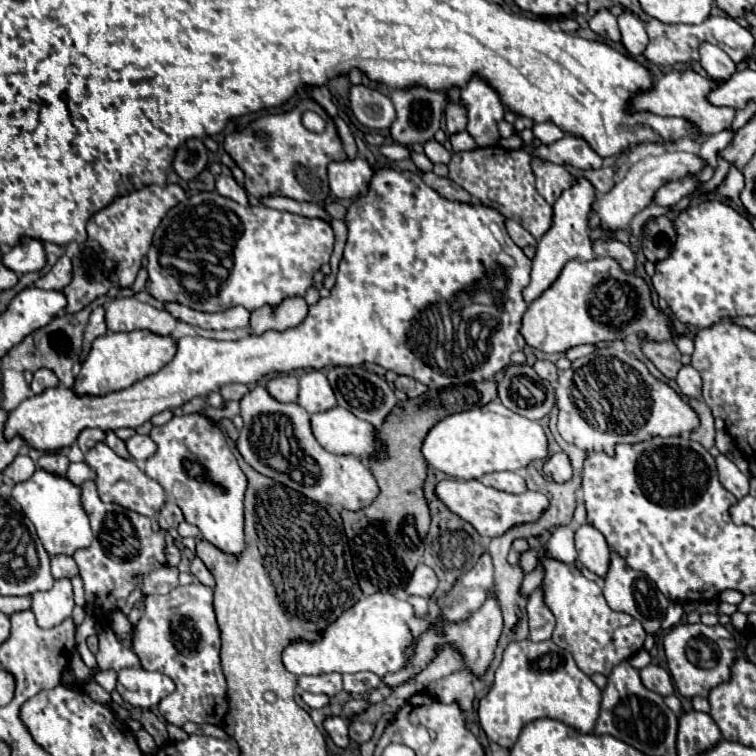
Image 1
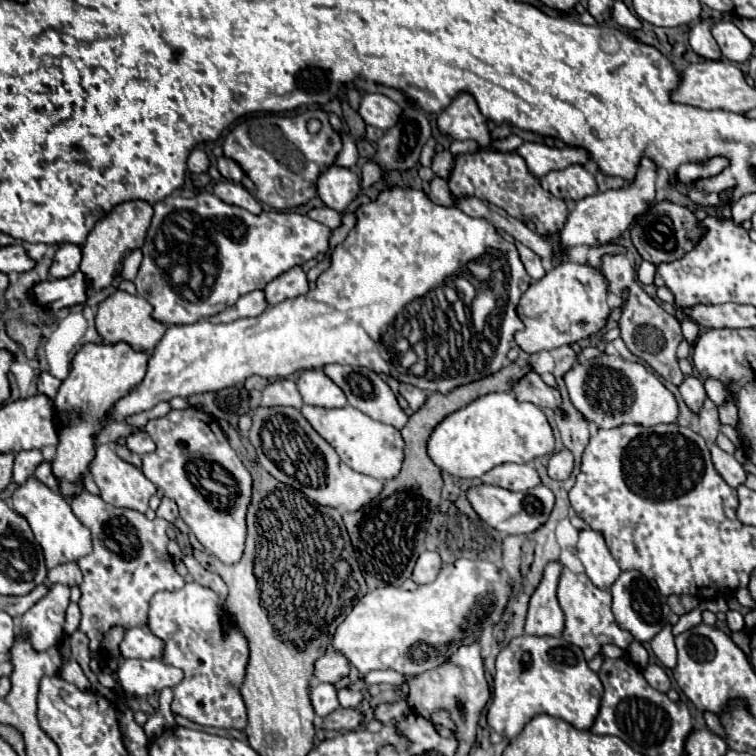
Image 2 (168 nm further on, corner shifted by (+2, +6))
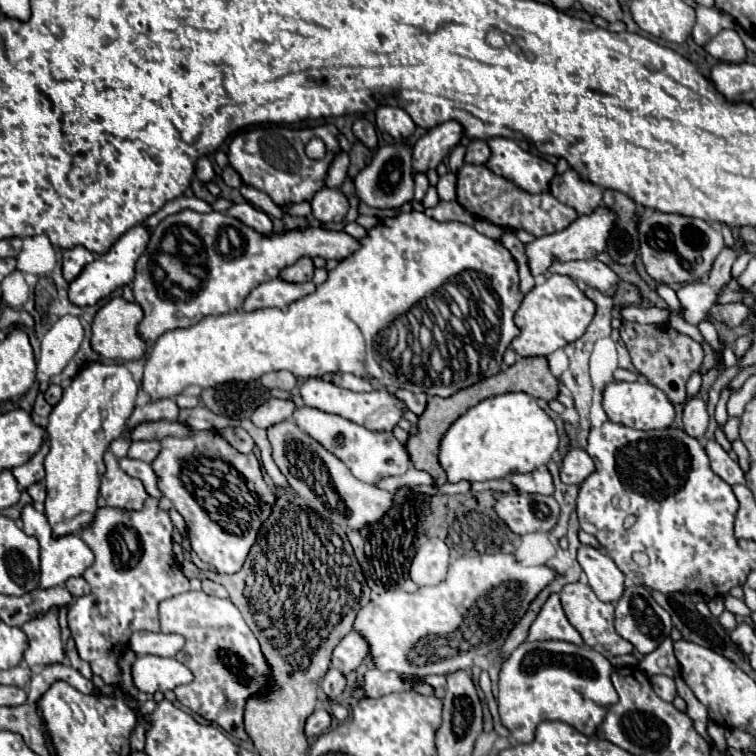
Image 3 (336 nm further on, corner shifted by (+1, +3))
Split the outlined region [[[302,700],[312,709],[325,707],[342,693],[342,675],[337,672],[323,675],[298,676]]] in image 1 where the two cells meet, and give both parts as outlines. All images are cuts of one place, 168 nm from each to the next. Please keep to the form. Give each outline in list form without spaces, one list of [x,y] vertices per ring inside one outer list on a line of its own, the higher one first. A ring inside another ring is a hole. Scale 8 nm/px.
[[[337,672],[323,675],[301,675],[298,676],[298,689],[302,692],[323,693],[335,699],[342,693],[342,675]]]
[[[302,692],[301,693],[302,700],[312,709],[317,710],[322,707],[325,707],[333,701],[333,698],[330,698],[328,695],[317,694],[317,693],[309,693]]]

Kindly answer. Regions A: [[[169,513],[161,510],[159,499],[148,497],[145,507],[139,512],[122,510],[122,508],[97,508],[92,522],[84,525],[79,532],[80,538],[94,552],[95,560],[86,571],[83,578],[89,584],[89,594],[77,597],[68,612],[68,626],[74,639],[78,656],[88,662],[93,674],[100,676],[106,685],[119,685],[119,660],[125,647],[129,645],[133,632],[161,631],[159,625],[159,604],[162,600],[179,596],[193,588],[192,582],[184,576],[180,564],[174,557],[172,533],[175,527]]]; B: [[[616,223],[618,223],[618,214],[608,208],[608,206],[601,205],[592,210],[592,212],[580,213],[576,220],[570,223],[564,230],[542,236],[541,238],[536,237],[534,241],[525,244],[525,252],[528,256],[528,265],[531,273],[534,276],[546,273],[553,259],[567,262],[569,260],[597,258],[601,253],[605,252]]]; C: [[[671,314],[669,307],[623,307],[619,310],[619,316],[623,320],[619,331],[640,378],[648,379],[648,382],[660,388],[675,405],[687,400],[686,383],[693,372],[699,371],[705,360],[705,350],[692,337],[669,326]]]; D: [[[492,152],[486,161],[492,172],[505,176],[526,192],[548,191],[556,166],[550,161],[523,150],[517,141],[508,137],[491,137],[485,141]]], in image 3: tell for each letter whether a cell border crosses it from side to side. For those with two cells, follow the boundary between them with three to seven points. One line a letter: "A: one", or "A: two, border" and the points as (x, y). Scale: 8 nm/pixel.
A: one
B: one
C: two, border (623, 321), (646, 323), (668, 324)
D: one

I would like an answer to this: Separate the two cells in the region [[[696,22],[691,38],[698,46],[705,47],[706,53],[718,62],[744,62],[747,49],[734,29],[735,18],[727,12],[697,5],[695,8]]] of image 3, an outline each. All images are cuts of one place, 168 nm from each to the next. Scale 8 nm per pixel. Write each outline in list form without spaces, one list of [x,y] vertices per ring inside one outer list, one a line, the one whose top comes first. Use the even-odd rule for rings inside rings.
[[[697,5],[695,8],[696,22],[691,32],[691,38],[698,46],[705,47],[714,36],[724,29],[734,29],[737,26],[735,18],[727,12]]]
[[[736,29],[721,30],[708,44],[705,44],[705,50],[718,62],[744,62],[747,56],[746,46]]]

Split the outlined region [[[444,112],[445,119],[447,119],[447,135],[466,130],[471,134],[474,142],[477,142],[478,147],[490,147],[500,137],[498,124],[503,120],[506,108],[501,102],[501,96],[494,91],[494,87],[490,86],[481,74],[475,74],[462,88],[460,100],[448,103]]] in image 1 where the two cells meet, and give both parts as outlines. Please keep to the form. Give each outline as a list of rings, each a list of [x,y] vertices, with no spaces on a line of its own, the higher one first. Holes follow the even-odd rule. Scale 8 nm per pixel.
[[[475,74],[462,88],[460,100],[462,106],[466,107],[468,118],[466,131],[471,134],[474,142],[477,142],[478,147],[490,147],[495,144],[500,137],[498,124],[503,120],[506,108],[501,102],[501,96],[498,95],[497,91],[494,91],[494,87],[490,86],[490,83],[486,82],[481,74]]]
[[[461,100],[448,103],[444,112],[447,119],[447,135],[467,130],[466,107],[462,106]]]

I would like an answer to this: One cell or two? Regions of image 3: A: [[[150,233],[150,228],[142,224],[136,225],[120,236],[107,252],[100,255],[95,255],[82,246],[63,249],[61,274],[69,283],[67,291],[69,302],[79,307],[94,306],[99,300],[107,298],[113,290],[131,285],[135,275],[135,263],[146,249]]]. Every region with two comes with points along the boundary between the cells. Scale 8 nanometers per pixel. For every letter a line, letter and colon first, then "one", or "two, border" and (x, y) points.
A: two, border (95, 255), (82, 269), (69, 283)

